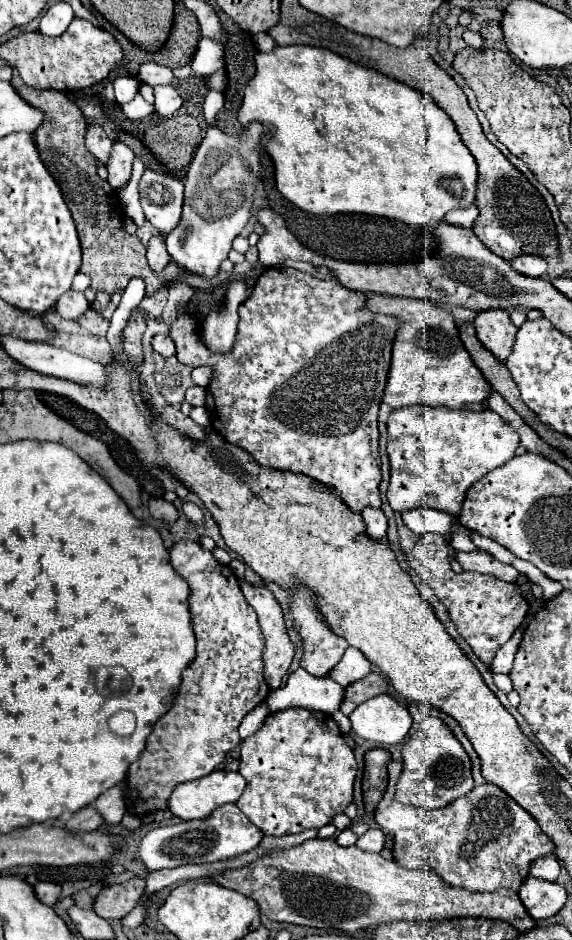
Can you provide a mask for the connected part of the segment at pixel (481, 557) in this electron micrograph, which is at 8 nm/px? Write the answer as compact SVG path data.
M456 552L456 560L460 562L460 566L464 570L472 570L472 572L480 572L480 574L492 574L498 580L506 580L506 582L516 582L518 580L518 570L498 562L492 554L488 552Z

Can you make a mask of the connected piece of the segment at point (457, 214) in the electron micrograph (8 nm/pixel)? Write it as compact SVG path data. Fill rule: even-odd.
M470 204L470 206L466 206L466 208L454 208L452 212L448 212L448 214L444 216L444 220L446 220L448 224L456 224L456 226L462 226L462 228L472 228L476 216L478 216L476 204Z

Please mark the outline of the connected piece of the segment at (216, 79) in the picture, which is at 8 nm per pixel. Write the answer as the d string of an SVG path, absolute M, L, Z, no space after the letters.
M222 70L214 72L212 76L208 76L208 78L206 78L206 86L208 86L208 90L218 90L218 92L222 92L224 86L226 86L226 76L222 74Z

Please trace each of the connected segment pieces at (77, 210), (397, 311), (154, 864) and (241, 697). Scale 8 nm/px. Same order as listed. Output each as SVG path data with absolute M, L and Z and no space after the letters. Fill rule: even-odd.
M17 70L12 72L10 84L14 90L36 110L44 112L44 122L34 132L34 142L40 152L40 158L46 166L46 170L54 176L56 184L62 190L62 196L66 198L66 204L72 212L72 218L76 222L80 246L82 246L82 266L80 270L90 276L92 290L114 294L118 290L124 290L128 280L132 276L138 276L146 282L146 296L150 296L154 290L168 286L170 280L182 272L178 264L166 266L162 272L152 272L146 262L144 246L136 236L126 234L120 226L124 222L124 210L120 206L118 196L110 188L110 184L96 174L98 160L88 152L84 140L86 140L86 120L78 106L66 98L64 92L56 90L36 90L26 86Z
M368 298L368 306L382 314L394 314L402 320L402 326L394 340L392 364L386 382L382 402L390 408L404 408L414 404L428 406L448 406L448 408L468 408L486 410L486 398L492 386L486 382L482 372L472 362L470 354L464 350L458 338L454 318L436 304L428 304L414 298Z
M224 804L216 808L208 818L204 820L192 820L192 822L180 822L174 826L162 826L154 828L142 838L140 844L140 856L148 870L162 870L162 868L176 868L184 864L204 864L204 862L218 862L224 858L232 858L238 854L244 854L258 846L262 840L260 828L256 828L240 810L236 804Z
M180 540L170 550L170 560L174 570L188 582L192 590L188 604L196 634L196 658L182 674L182 684L172 702L172 708L154 724L154 730L148 736L146 750L136 762L130 764L126 778L126 808L128 812L138 816L154 810L166 810L168 796L180 782L190 782L210 774L224 760L224 756L240 744L238 726L246 712L262 704L270 694L270 686L264 678L262 660L264 636L254 608L244 600L244 594L240 592L236 574L230 570L230 566L216 562L210 550L204 550L198 542L192 540Z

